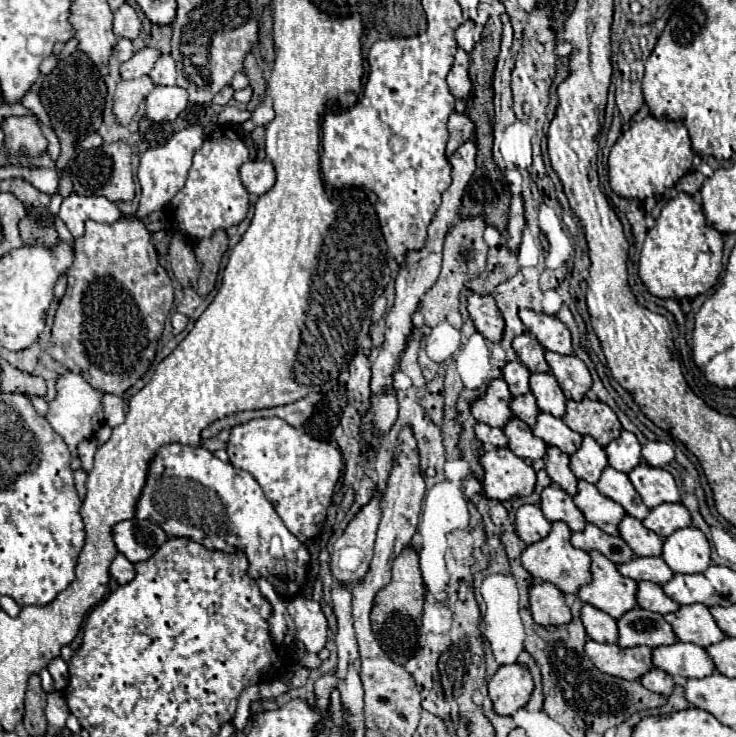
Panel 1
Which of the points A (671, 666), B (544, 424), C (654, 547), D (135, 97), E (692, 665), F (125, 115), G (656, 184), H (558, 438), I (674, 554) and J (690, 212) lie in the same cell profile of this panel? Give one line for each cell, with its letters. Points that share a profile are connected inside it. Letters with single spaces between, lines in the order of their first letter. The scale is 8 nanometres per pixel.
A E
B H
C
D F
G
I
J

